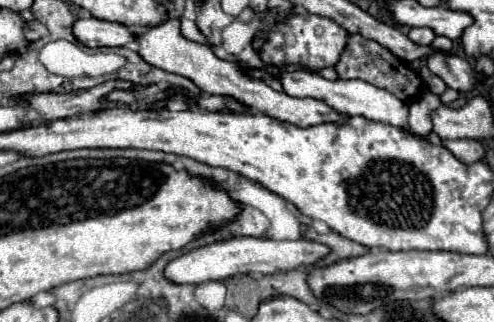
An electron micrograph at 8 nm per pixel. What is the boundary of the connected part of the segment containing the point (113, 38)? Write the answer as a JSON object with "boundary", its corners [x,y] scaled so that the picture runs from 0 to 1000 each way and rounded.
{"boundary":[[[176,53],[156,59],[148,78],[148,109],[176,146],[249,146],[273,127],[273,102],[257,78]]]}

